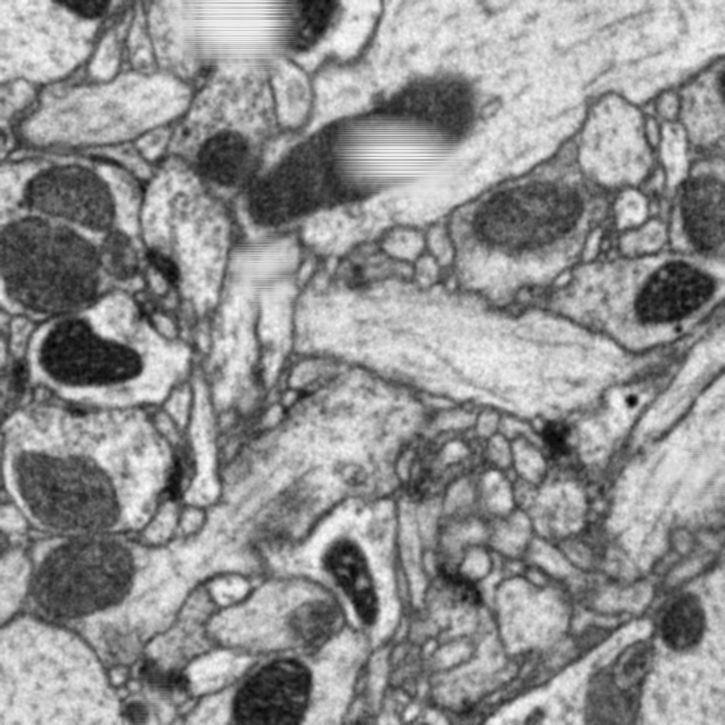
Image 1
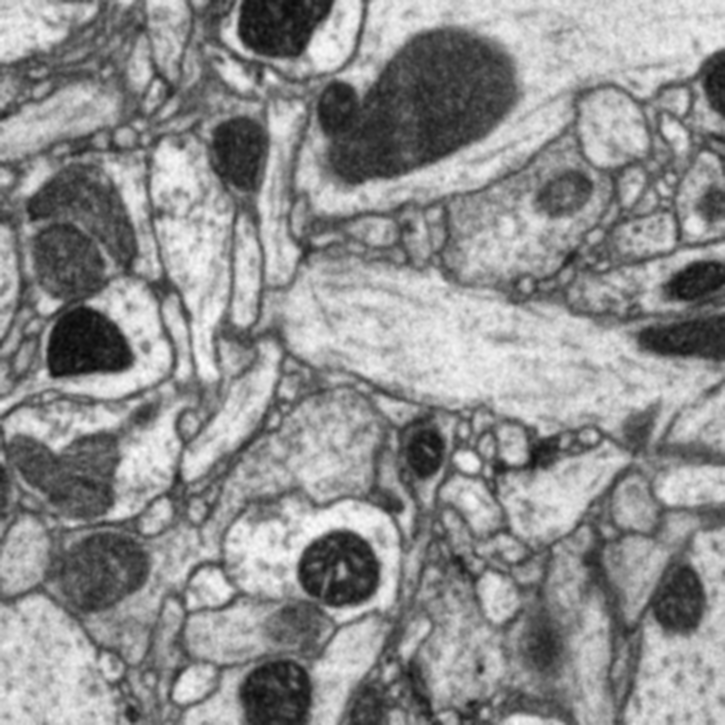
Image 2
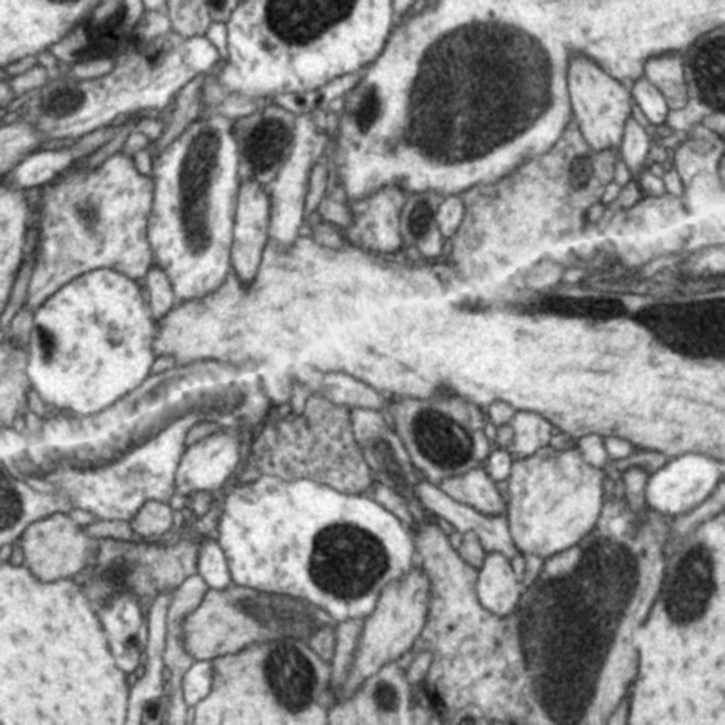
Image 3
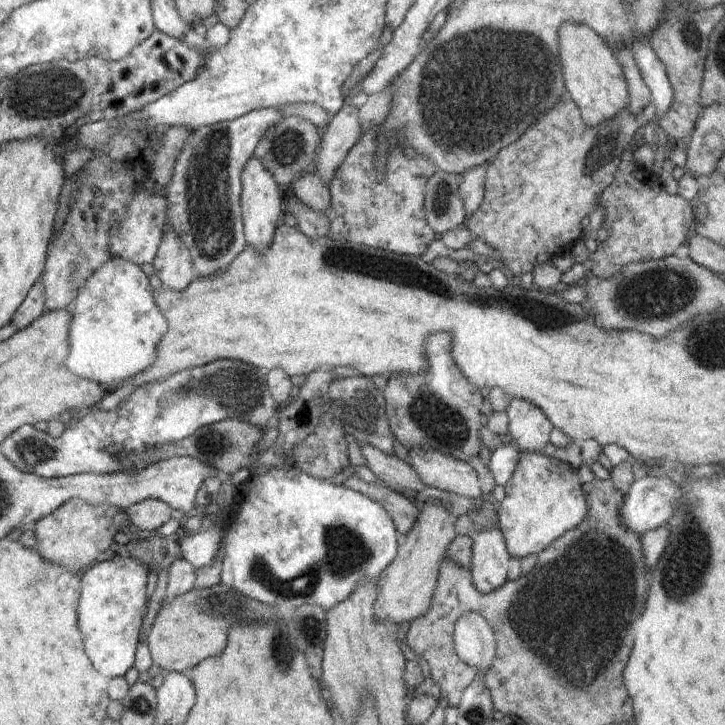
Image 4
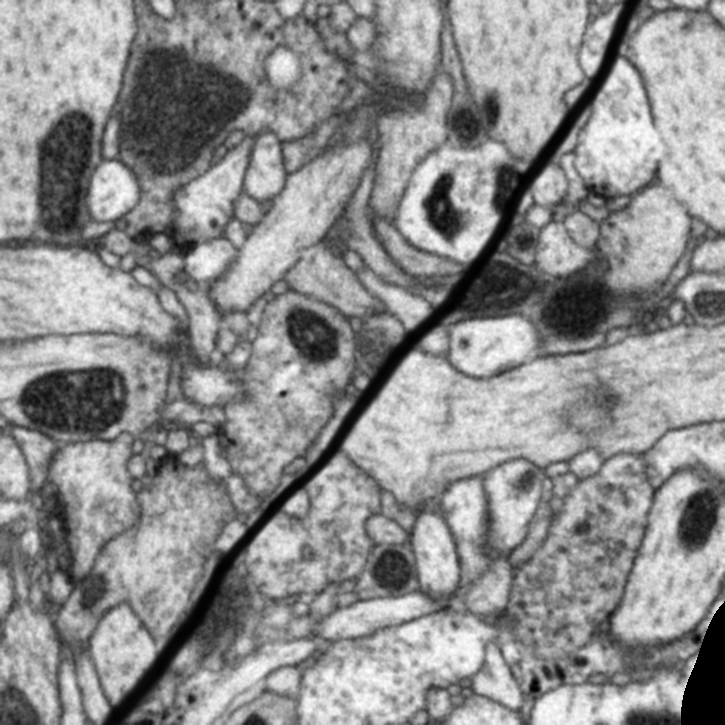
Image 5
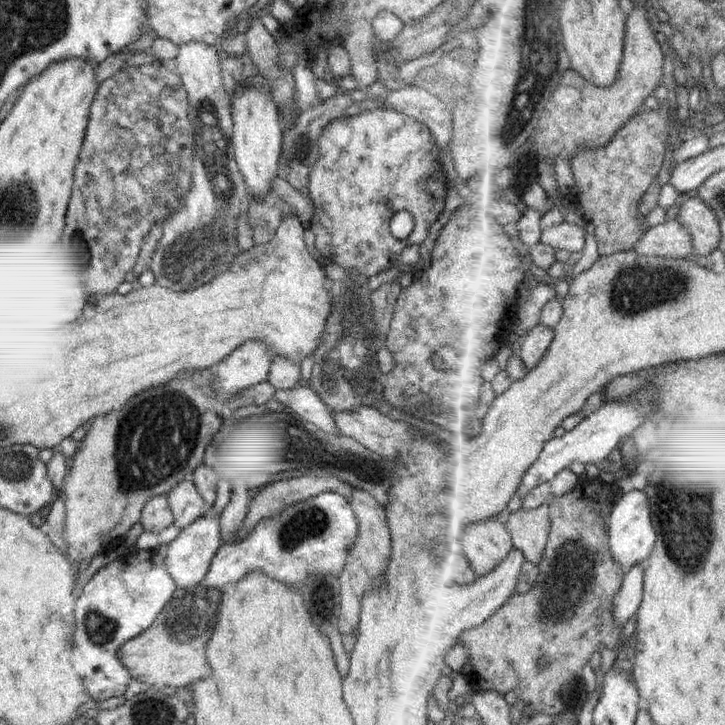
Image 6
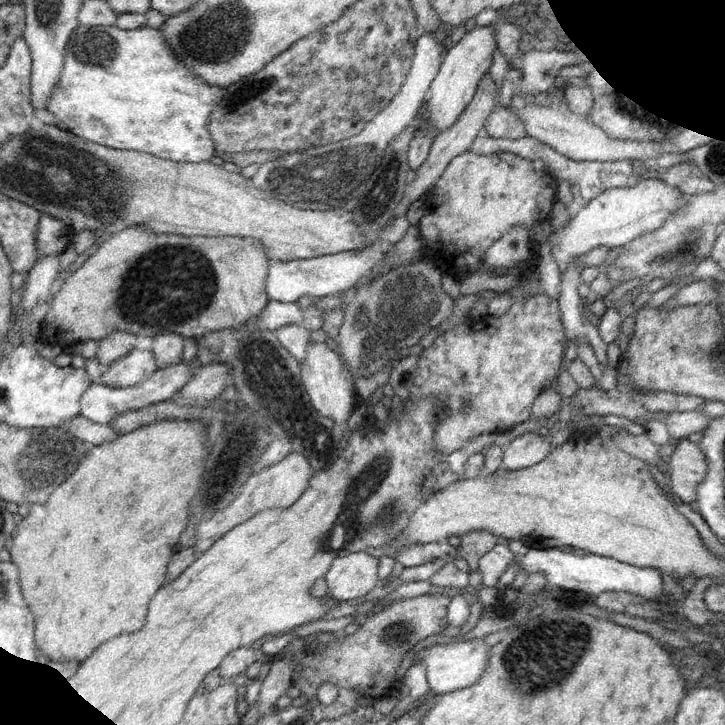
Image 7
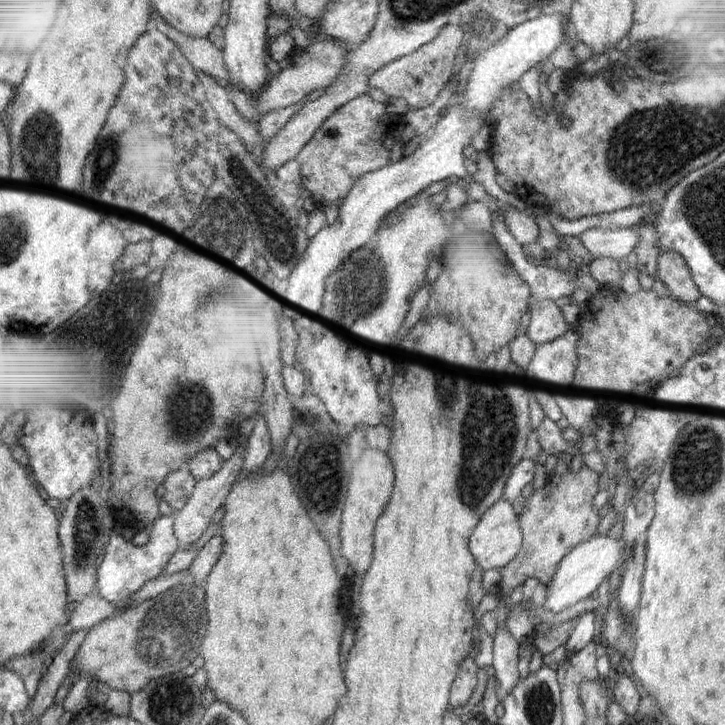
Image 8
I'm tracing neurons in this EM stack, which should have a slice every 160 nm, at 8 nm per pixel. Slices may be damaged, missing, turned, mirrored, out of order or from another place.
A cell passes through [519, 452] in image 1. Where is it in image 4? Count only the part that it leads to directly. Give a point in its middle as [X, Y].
[527, 424]

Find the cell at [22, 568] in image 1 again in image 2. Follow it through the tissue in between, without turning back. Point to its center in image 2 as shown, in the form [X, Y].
[23, 559]

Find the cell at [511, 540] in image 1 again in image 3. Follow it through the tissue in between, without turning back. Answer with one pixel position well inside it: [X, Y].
[477, 489]

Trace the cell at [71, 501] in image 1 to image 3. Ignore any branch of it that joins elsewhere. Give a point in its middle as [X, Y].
[108, 462]

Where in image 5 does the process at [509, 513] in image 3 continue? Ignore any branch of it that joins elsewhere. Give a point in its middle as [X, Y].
[203, 208]

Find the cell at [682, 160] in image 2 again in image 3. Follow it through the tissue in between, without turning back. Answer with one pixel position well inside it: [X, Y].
[653, 103]

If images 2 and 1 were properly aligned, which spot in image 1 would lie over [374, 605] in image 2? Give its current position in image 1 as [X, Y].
[377, 600]

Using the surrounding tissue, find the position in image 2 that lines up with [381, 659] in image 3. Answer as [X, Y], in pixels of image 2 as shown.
[371, 658]

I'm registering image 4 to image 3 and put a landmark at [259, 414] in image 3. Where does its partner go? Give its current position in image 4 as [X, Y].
[260, 414]

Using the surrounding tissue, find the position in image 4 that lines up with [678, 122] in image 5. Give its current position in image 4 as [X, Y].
[55, 626]

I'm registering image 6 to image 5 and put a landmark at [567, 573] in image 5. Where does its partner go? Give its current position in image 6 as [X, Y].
[124, 176]

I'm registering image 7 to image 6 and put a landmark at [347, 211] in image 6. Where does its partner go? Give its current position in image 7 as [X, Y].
[454, 229]

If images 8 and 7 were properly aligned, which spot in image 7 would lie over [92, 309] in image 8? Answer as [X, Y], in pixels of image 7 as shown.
[157, 162]

